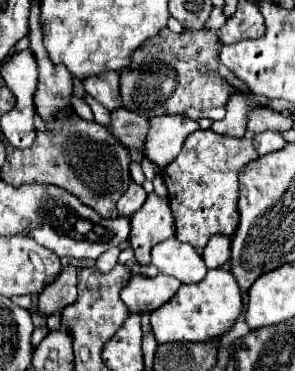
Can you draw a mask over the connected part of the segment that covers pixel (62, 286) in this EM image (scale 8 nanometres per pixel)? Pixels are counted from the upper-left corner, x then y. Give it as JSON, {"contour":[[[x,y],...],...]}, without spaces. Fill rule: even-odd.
{"contour":[[[64,266],[60,276],[42,290],[36,312],[42,318],[48,318],[54,312],[70,306],[72,302],[76,302],[76,268]]]}

